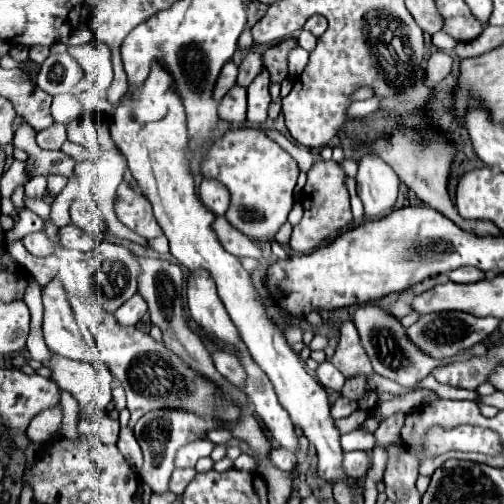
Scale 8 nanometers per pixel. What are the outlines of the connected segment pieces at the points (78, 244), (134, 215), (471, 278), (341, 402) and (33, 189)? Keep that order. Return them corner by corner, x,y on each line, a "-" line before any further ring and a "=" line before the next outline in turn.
67,225
59,229
59,245
65,249
77,249
77,251
91,251
95,247
95,241
91,235
81,231
75,225
=
123,181
117,189
115,213
125,227
129,227
131,231
135,231
137,235
145,239
163,235
163,231
159,229
159,223
153,217
151,203
147,201
147,197
133,191
127,181
=
459,267
449,271
449,279
455,283
475,283
479,279
485,279
485,273
475,267
=
337,397
335,405
331,407
331,417
333,419
349,417
353,411
357,411
357,401
351,401
351,399
345,399
345,397
=
35,175
27,185
25,185
25,195
27,197
43,197
47,191
47,179
43,175

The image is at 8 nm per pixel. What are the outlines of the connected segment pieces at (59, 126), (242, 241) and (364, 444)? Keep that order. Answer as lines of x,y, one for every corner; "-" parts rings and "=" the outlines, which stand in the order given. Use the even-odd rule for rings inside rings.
55,123
55,125
51,125
51,127
47,127
47,129
37,133
37,145
41,149
57,151
65,143
65,139
67,139
67,133
65,133
65,125
63,123
=
215,217
215,235
223,241
223,249
227,249
235,257
261,257
261,249
241,231
237,231
225,217
=
357,429
347,435
341,435
341,447
344,452
372,450
375,442
374,434
365,429

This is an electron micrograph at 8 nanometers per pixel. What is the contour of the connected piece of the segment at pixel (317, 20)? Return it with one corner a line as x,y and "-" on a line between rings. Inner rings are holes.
313,15
313,17
305,23
303,29
305,29
305,31
311,31
315,37
321,37
321,35
327,31
327,19
325,19
323,15

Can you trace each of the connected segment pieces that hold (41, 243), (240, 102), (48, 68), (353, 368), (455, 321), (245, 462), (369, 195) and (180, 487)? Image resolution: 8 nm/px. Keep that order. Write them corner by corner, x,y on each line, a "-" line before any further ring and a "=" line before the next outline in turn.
37,231
37,233
29,233
23,237
23,245
25,249
35,255
35,257
49,257
55,253
55,247
53,243
49,241
49,237
43,233
43,231
=
235,85
227,91
227,95
219,103
219,117
233,123
241,125
245,123
245,111
247,111
247,89
241,85
=
51,53
41,65
37,87
49,95
69,93
83,79
83,69
69,53
=
347,321
339,327
339,331
341,331
341,337
339,337
337,351
327,361
331,361
345,377
351,377
355,373
369,375
373,369
371,369
367,353
363,353
363,347
359,343
359,333
357,333
355,325
351,321
=
443,311
421,315
419,321
407,329
407,337
411,337
411,341
415,341
419,349
423,349
423,353
431,353
431,357
453,357
455,353
469,349
475,343
483,343
491,333
495,333
497,327
499,319
495,317
479,319
461,311
=
241,453
237,459
235,459
235,469
239,471
255,471
255,459
247,453
=
363,155
357,171
357,193
363,201
367,219
377,219
393,211
397,201
399,177
377,155
=
175,469
173,475
171,475
171,483
169,483
169,489
177,495
181,495
187,487
187,483
195,477
195,469

